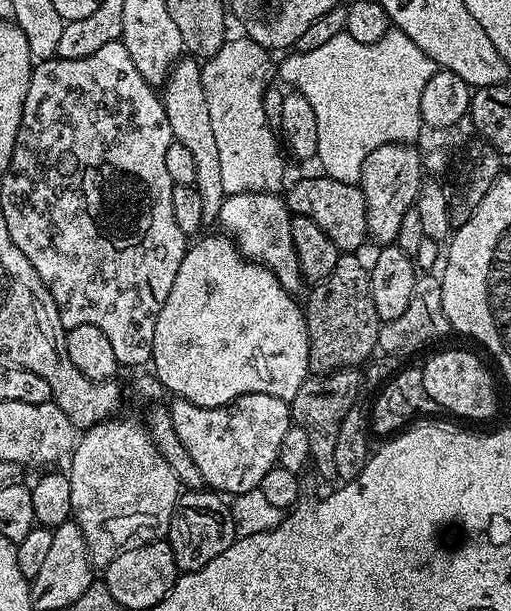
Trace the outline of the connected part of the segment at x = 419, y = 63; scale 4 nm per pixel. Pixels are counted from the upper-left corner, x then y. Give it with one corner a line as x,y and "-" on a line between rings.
392,28
378,42
360,44
352,40
348,33
340,33
331,38
323,38
322,43
311,50
303,49
302,54
290,52
278,66
278,74
287,82
287,87
308,100
312,112
316,112
316,140
318,141
317,161
322,161
321,173
332,180
351,181
350,162
361,163
368,160
368,152
376,152
389,142
410,144
414,137
424,130
420,116
420,98
424,87
432,80
436,69
434,61
425,54
404,32

